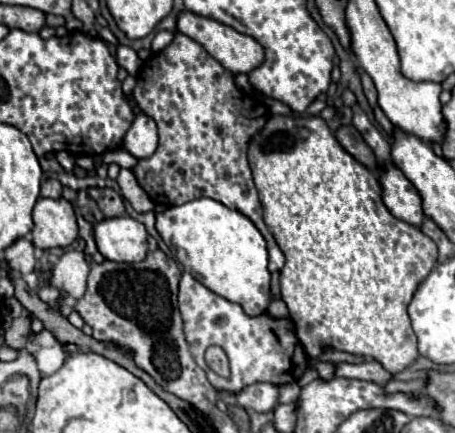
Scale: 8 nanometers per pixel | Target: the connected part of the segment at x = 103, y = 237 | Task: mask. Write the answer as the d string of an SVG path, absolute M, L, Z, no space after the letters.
M128 215L112 217L96 223L94 237L98 251L108 261L138 263L148 253L146 227Z

